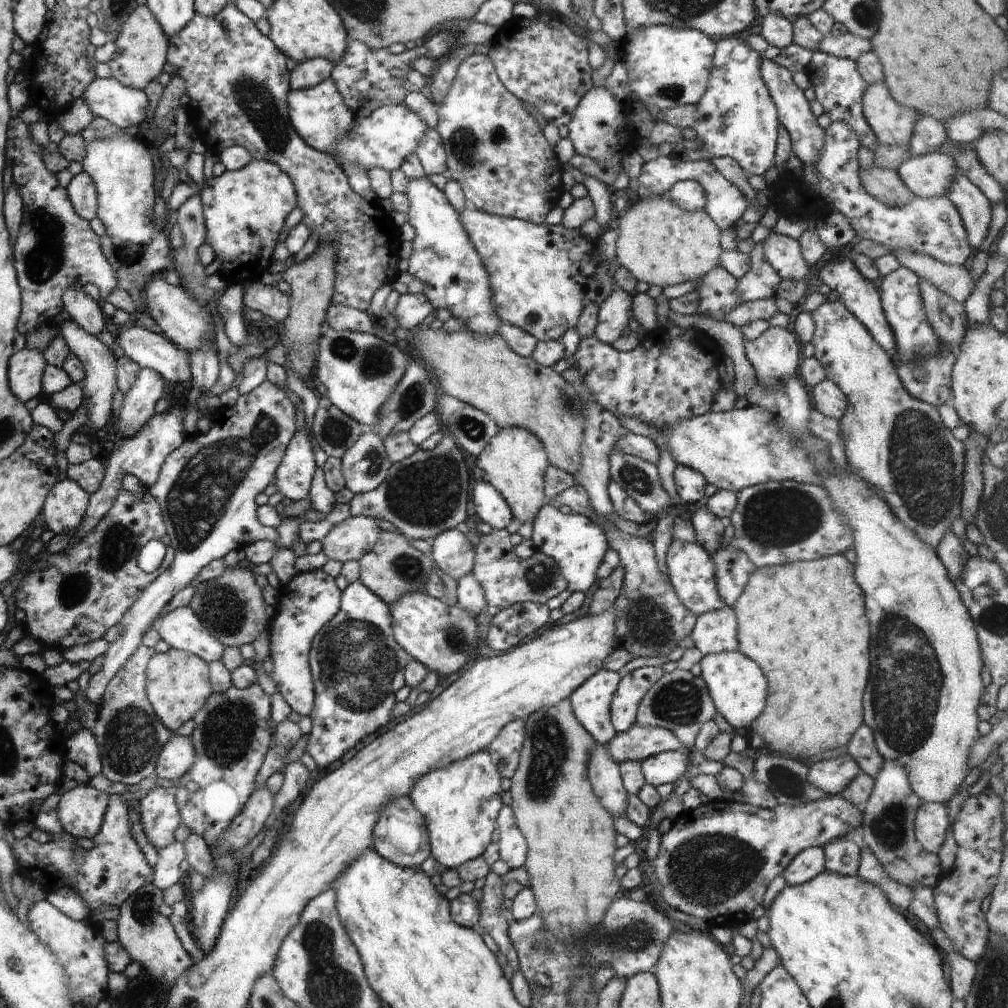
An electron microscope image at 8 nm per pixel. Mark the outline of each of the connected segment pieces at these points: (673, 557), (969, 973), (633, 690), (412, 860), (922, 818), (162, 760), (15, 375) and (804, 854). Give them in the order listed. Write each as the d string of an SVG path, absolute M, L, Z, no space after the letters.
M672 539L666 555L666 564L669 581L685 609L691 610L699 617L705 612L718 610L726 606L718 594L715 568L711 556L698 543Z
M945 954L944 960L950 960L951 976L949 986L954 999L965 1000L970 994L971 986L977 971L977 966L974 961L963 957L961 954Z
M644 666L634 669L632 673L628 673L628 675L620 679L613 699L611 700L610 707L611 721L617 733L626 732L635 723L640 701L642 700L642 698L644 698L646 692L650 690L650 687L655 682L658 682L658 680L660 680L660 677L663 674L664 672L662 671L662 666Z
M409 796L391 801L383 809L373 830L373 848L388 862L402 868L419 868L422 862L430 856L427 826L424 817L412 804Z
M923 801L915 814L915 837L926 852L938 852L948 830L947 805Z
M172 733L158 755L154 773L166 780L179 781L195 760L196 751L190 736Z
M24 348L11 357L7 379L12 394L20 402L43 397L42 379L47 365L43 353L37 350Z
M808 847L799 852L784 870L787 885L801 885L810 882L825 870L825 852L823 847Z

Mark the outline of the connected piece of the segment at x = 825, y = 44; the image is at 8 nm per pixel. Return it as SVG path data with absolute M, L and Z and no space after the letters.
M850 32L835 37L831 34L824 34L818 48L823 53L855 61L863 54L872 51L870 39L856 36Z

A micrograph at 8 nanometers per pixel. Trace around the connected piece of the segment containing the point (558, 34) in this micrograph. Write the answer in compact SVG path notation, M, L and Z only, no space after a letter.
M537 12L532 18L512 17L498 28L492 39L492 49L486 55L494 63L500 82L521 101L528 102L554 126L567 125L582 97L593 87L593 69L588 63L589 38L579 37L557 16Z

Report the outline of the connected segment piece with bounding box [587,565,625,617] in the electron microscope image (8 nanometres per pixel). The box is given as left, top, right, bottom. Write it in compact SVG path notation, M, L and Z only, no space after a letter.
M620 565L612 571L610 576L598 581L599 586L592 594L592 600L588 606L588 617L596 617L614 605L622 588L624 571L624 567Z

